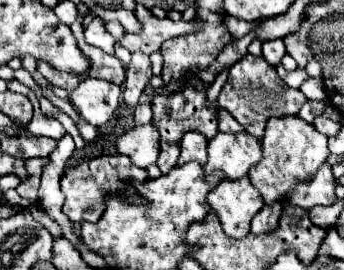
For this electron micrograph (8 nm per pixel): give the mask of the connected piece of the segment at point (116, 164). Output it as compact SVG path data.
M104 155L96 157L90 163L82 163L74 169L68 169L62 177L62 193L66 195L62 211L72 219L74 223L92 221L96 223L102 217L102 211L106 209L106 197L108 195L120 195L122 201L128 203L144 203L144 199L138 195L138 191L132 189L132 177L134 181L140 177L146 177L148 173L144 169L134 167L132 173L132 161L126 155Z

